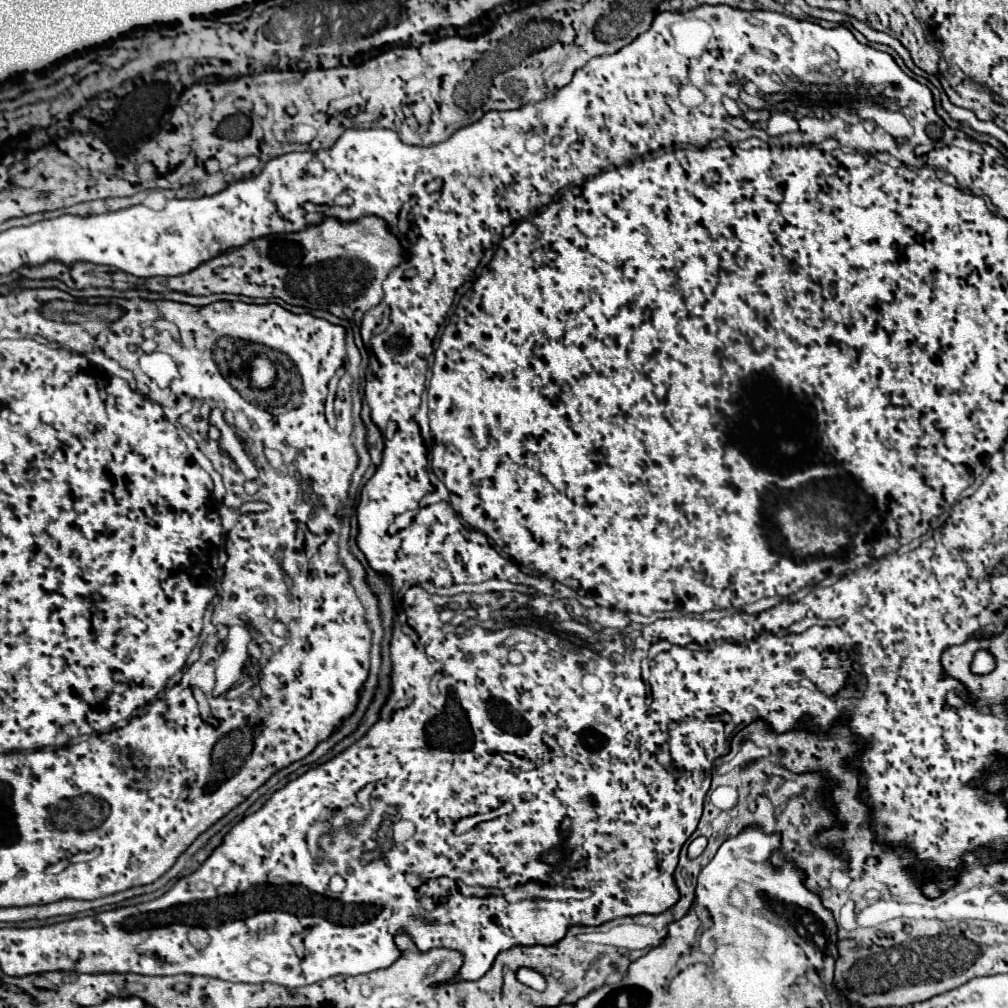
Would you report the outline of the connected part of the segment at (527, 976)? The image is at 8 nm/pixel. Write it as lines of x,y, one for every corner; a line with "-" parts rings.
520,967
520,969
516,971
516,979
518,979
520,983
536,989
536,991
544,991
544,989
546,989
546,979
544,979
544,975
542,975
540,971
532,969
532,967

